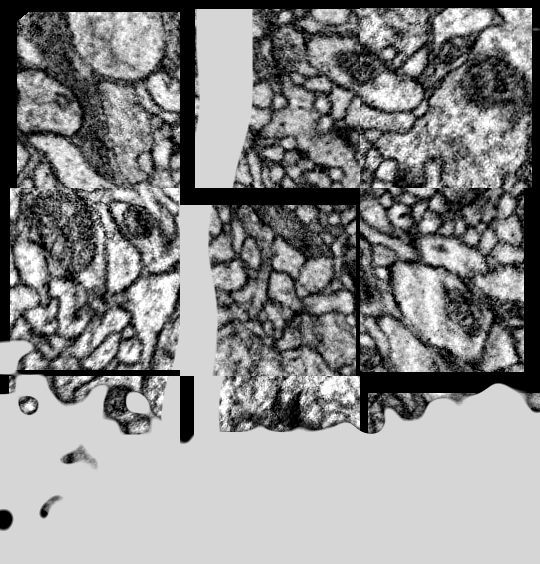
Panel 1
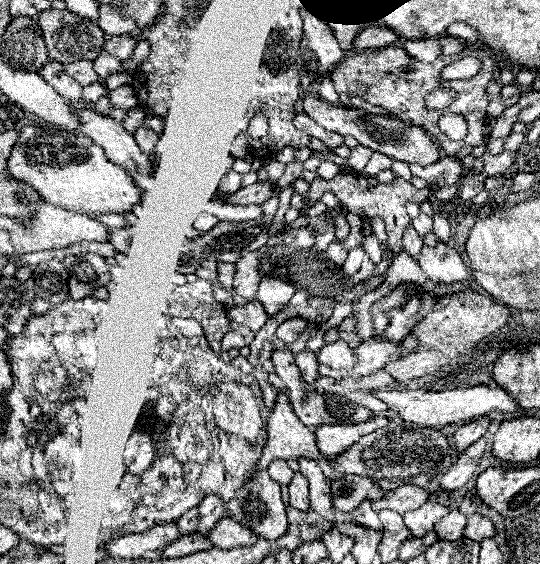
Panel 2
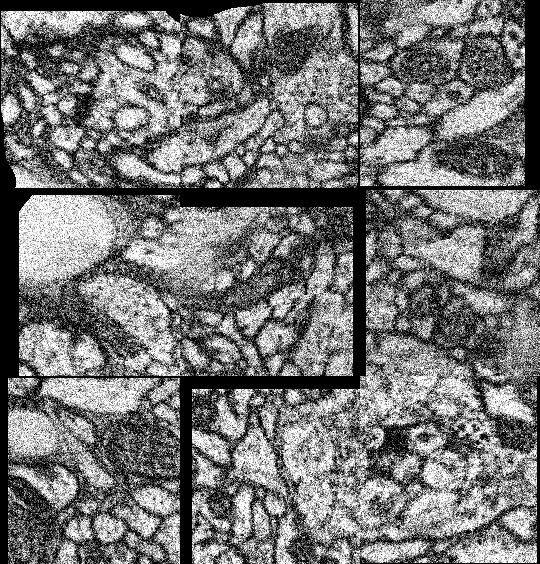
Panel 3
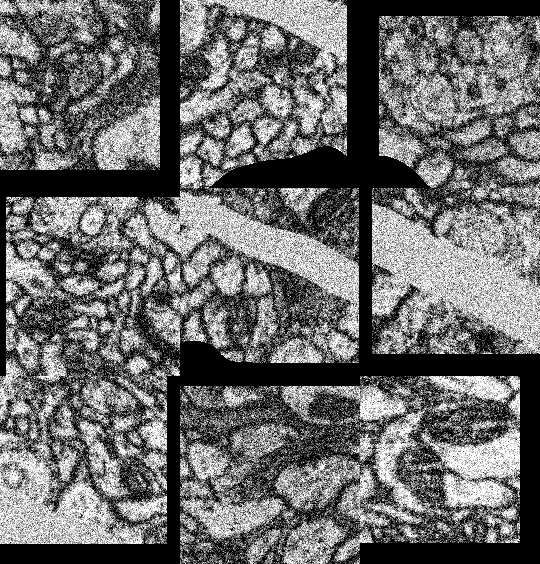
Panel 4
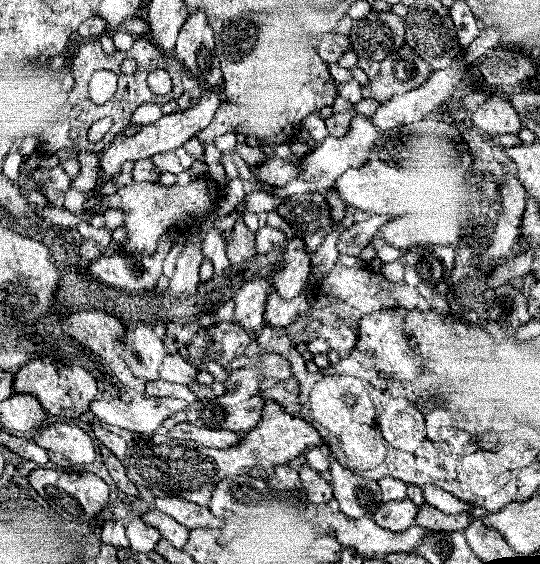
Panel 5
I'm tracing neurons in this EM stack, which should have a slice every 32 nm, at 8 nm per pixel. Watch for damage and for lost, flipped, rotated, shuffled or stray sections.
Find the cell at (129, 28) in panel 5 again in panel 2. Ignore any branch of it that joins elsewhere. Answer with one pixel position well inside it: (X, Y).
(372, 38)

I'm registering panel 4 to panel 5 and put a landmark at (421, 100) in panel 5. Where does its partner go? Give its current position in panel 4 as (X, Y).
(464, 380)

